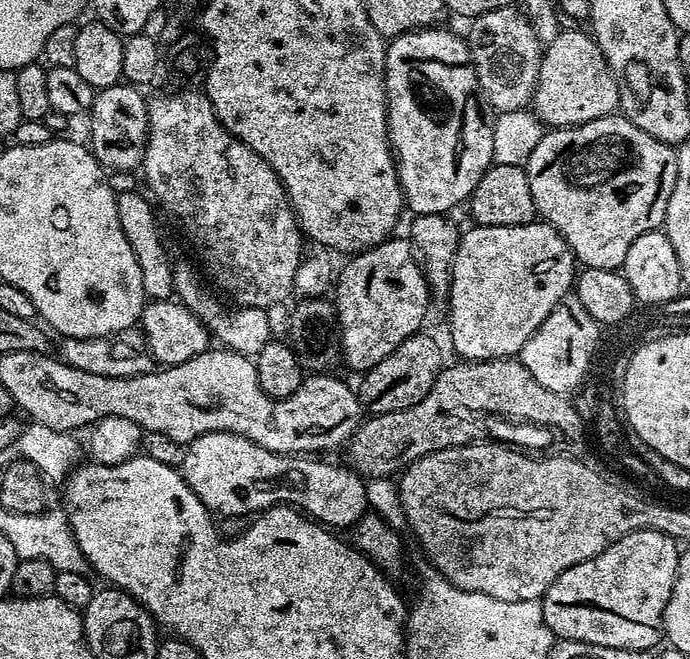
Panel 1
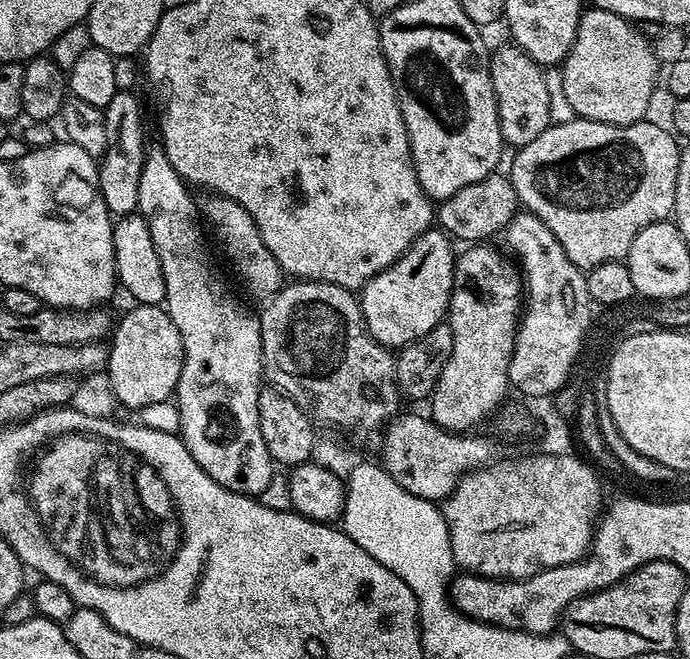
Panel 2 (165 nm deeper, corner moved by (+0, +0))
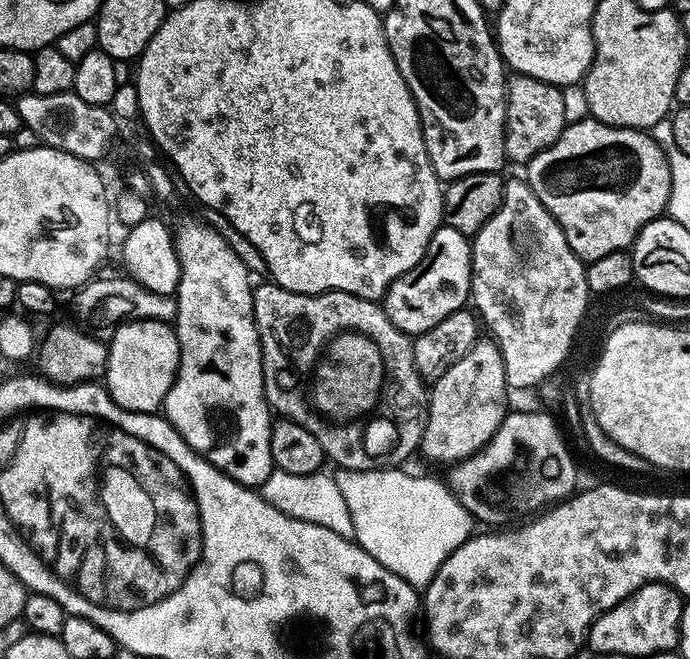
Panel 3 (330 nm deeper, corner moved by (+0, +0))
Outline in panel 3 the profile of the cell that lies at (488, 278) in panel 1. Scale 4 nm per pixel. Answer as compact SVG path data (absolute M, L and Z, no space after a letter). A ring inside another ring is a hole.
M484 339L462 354L462 358L458 358L458 362L454 362L454 366L431 385L428 421L418 452L436 464L451 466L481 452L510 411L502 354L491 339Z

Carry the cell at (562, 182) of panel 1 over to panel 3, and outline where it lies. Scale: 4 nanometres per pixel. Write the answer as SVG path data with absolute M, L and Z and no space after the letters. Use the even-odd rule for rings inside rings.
M580 120L577 124L568 124L564 132L556 139L550 147L542 150L533 160L529 160L526 165L526 183L532 187L534 194L542 202L542 206L546 206L546 210L550 210L550 214L560 224L560 229L566 234L566 242L570 242L570 250L574 250L574 254L578 259L591 262L598 258L606 258L606 254L614 254L615 252L623 252L631 249L636 243L636 235L643 230L652 220L661 219L665 215L668 207L668 199L670 198L670 168L668 159L664 157L664 151L656 145L656 141L652 139L647 131L639 128L615 128L609 124L603 124L600 120Z

